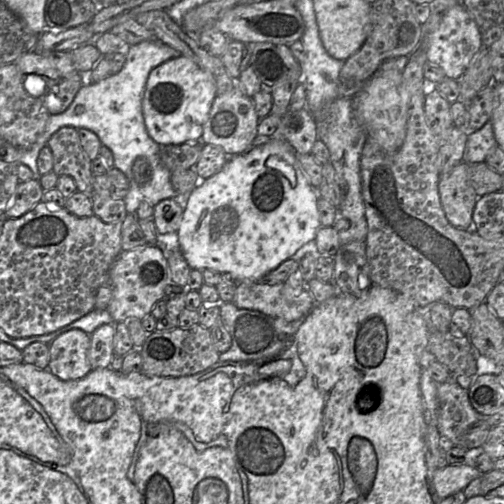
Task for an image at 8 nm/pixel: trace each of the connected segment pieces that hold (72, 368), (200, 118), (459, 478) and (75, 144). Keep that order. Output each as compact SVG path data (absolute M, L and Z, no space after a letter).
M71 329L49 344L48 370L61 380L77 380L92 370L89 363L90 335Z
M185 56L156 66L149 73L142 101L147 133L160 146L199 141L216 95L212 75Z
M451 464L438 468L432 475L432 486L442 500L454 493L463 491L471 481L482 476L473 465Z
M69 126L60 128L50 137L47 146L53 155L52 171L58 176L72 177L77 191L91 196L92 163L81 146L78 129Z

